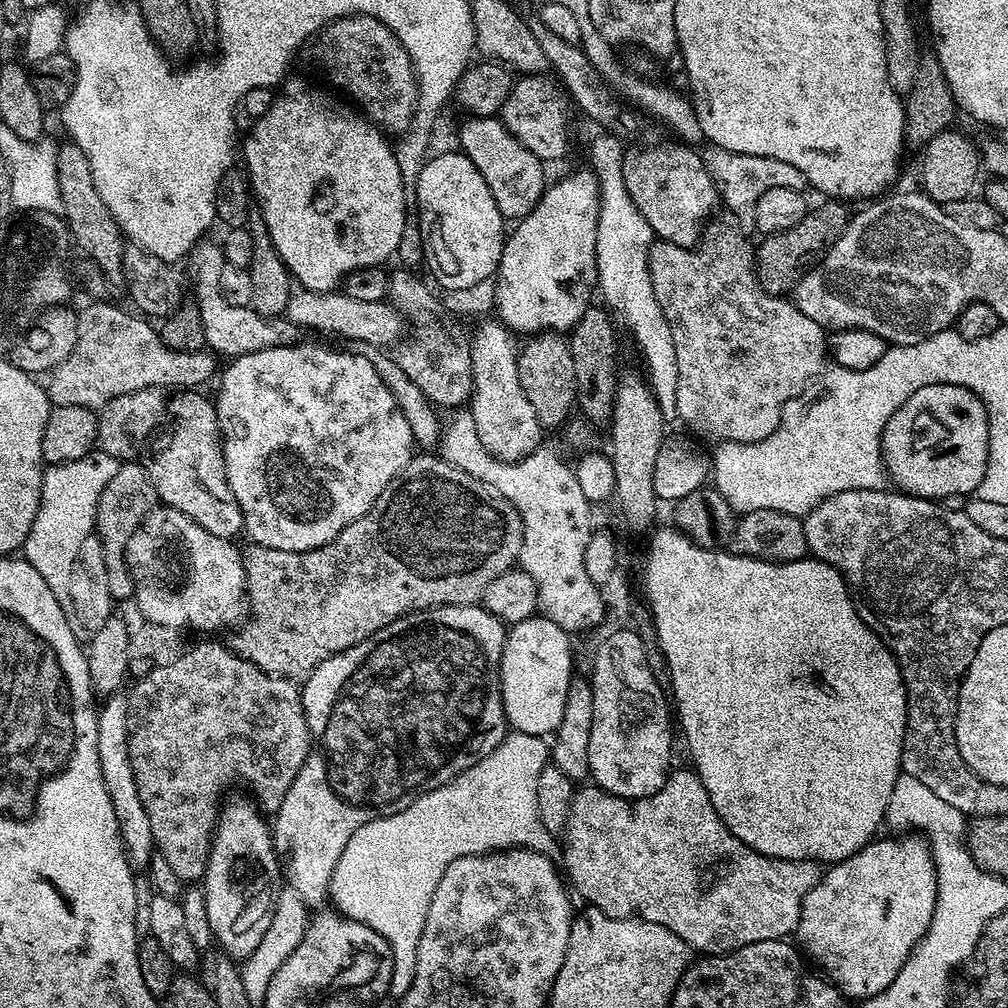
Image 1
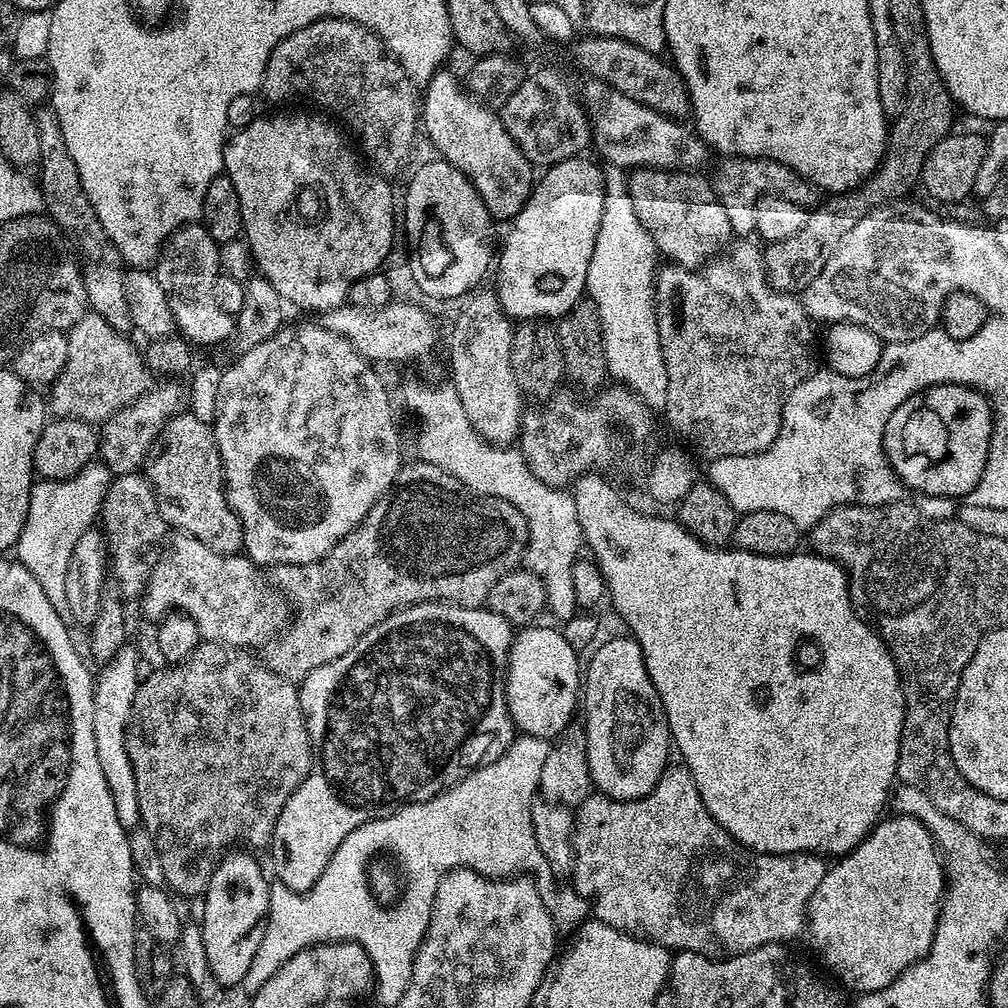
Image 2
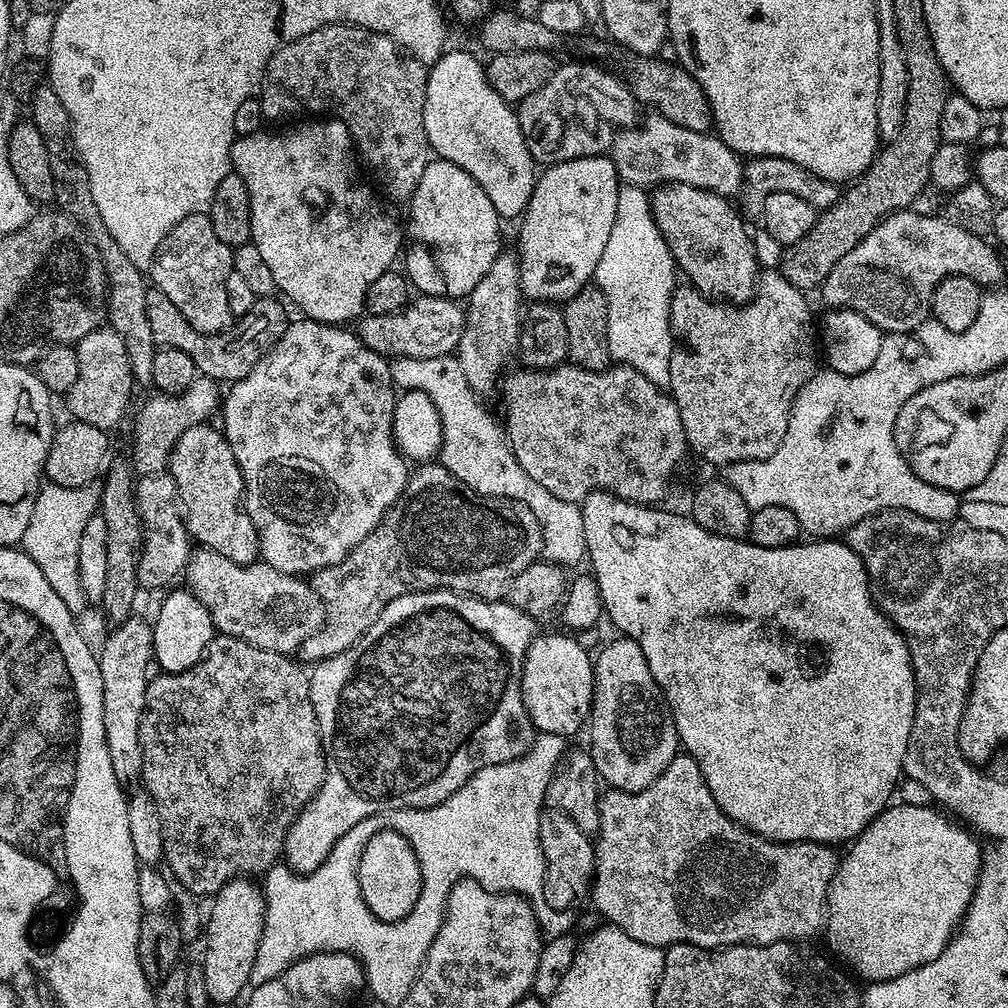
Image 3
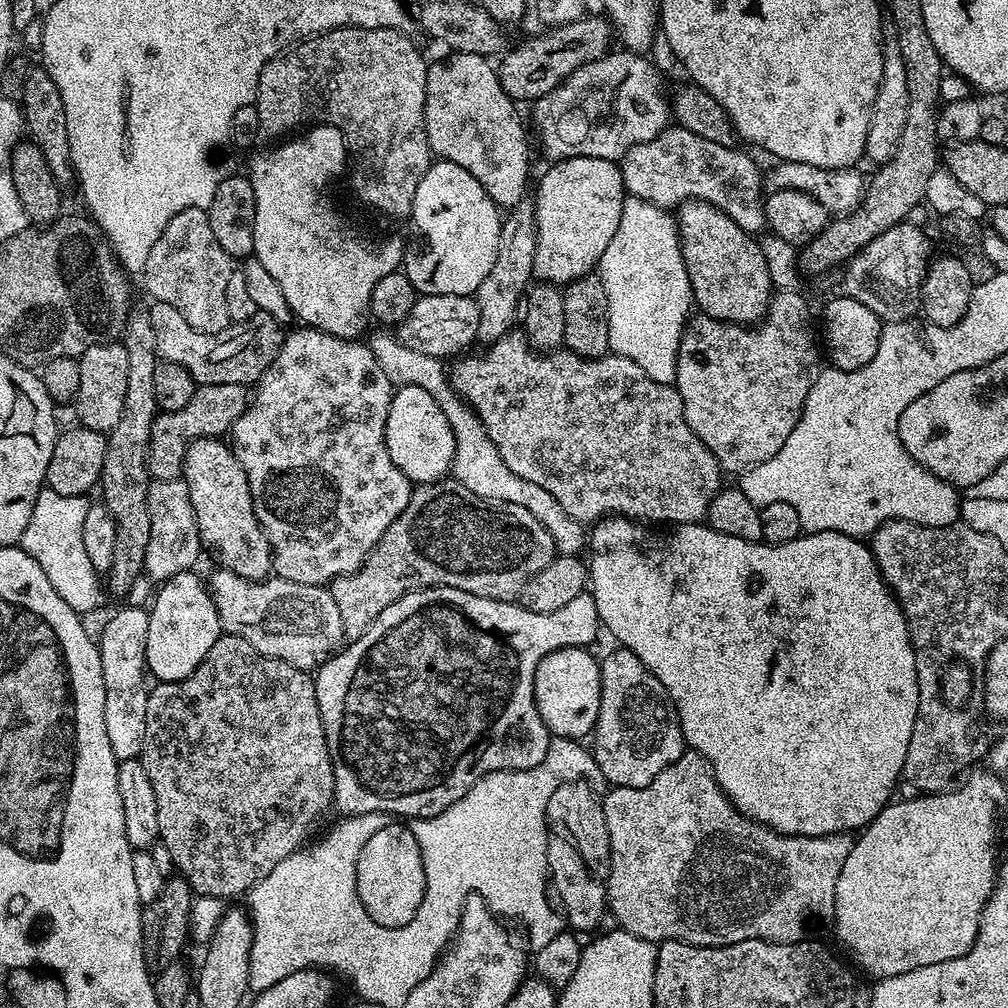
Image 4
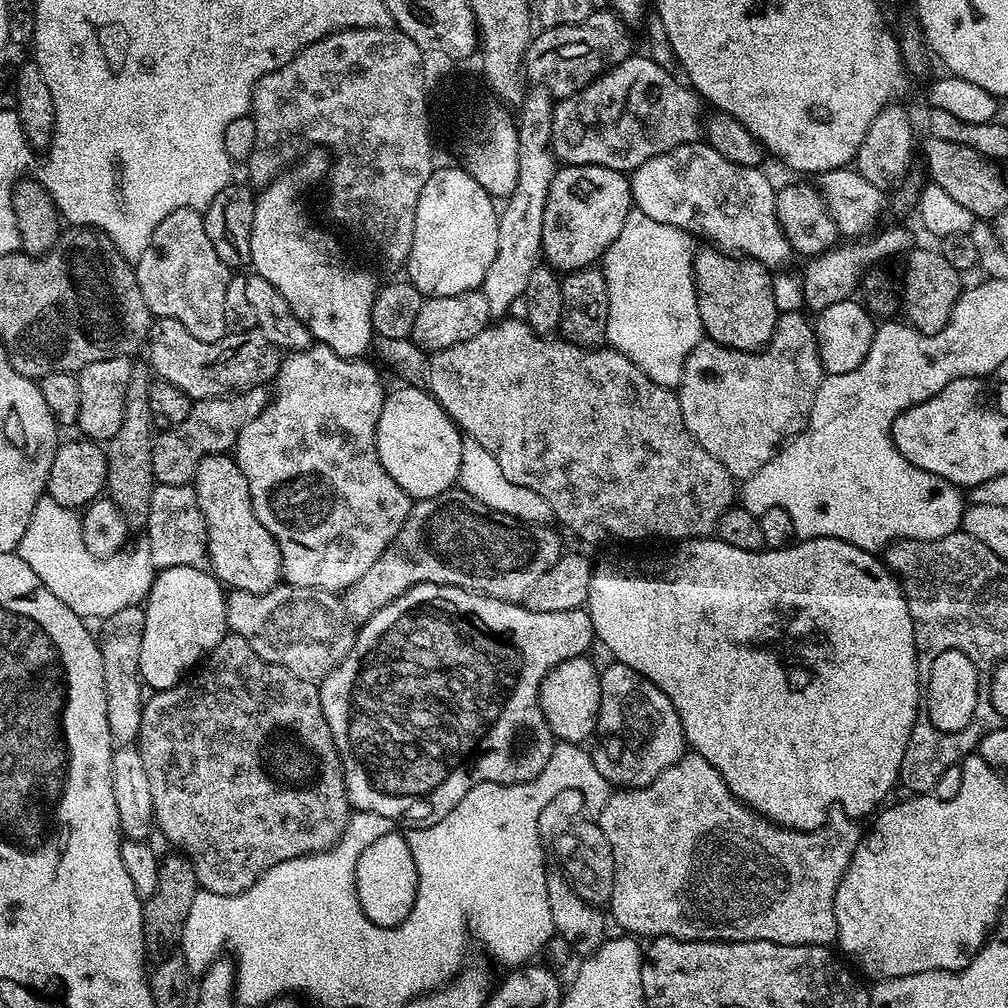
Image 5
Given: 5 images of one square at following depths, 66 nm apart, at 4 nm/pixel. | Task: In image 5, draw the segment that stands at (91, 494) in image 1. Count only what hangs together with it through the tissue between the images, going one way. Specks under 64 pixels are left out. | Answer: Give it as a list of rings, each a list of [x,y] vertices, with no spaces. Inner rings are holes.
[[[45,494],[40,497],[38,506],[34,506],[34,514],[30,514],[28,533],[22,534],[18,554],[30,570],[44,577],[46,590],[50,590],[54,598],[66,602],[74,614],[82,618],[103,618],[118,614],[118,610],[126,610],[126,606],[140,606],[147,601],[158,569],[152,563],[151,547],[143,547],[129,547],[106,558],[90,554],[90,550],[86,550],[86,542],[82,542],[77,509],[62,506]]]

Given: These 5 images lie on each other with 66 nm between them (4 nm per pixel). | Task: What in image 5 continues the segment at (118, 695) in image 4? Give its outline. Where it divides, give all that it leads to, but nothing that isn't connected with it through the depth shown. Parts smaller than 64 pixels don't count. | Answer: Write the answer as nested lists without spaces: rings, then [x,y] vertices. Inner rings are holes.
[[[126,606],[118,614],[103,617],[104,624],[98,628],[98,643],[102,654],[102,670],[106,686],[106,706],[113,741],[128,746],[139,737],[146,688],[138,670],[138,650],[142,646],[142,630],[146,630],[143,607]]]

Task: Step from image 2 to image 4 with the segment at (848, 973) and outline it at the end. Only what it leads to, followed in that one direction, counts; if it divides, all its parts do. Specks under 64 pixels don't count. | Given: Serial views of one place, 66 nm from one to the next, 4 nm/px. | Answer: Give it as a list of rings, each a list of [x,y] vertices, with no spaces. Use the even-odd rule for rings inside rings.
[[[972,770],[967,773],[968,781],[957,792],[945,790],[939,794],[916,794],[913,800],[898,801],[899,799],[897,799],[895,802],[890,802],[855,837],[850,854],[846,854],[842,874],[838,874],[838,886],[834,894],[834,929],[836,928],[837,938],[848,947],[849,954],[856,959],[855,967],[861,973],[869,972],[872,978],[885,980],[898,974],[906,974],[910,970],[918,970],[918,966],[934,966],[934,962],[946,962],[959,956],[965,956],[974,946],[982,910],[990,898],[993,886],[996,885],[998,867],[996,811],[999,810],[1000,803],[1004,800],[1004,786],[1006,786],[1005,781],[993,771],[976,771]]]

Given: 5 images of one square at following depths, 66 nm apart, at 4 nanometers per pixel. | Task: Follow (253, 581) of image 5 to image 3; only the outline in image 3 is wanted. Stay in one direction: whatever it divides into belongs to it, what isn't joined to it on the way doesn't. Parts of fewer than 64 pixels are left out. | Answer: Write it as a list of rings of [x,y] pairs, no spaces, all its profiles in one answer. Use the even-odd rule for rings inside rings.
[[[211,423],[195,424],[178,438],[168,456],[167,475],[172,475],[176,483],[176,492],[188,511],[183,517],[184,525],[188,527],[188,535],[201,549],[222,554],[222,558],[230,558],[230,562],[239,564],[255,564],[260,555],[260,543],[254,522],[244,511],[244,479],[240,473],[238,462],[234,458],[234,450],[230,450],[228,439],[223,431],[212,429]]]

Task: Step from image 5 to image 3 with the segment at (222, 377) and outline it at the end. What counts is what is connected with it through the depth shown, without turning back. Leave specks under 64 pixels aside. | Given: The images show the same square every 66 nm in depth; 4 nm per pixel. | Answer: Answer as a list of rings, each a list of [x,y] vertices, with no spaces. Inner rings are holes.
[[[157,295],[154,302],[149,303],[146,318],[150,318],[150,334],[154,334],[156,345],[182,350],[192,357],[199,375],[209,376],[217,382],[241,380],[246,374],[250,374],[250,370],[262,359],[265,352],[282,338],[290,323],[290,316],[284,313],[283,306],[276,298],[257,299],[252,305],[251,314],[243,317],[244,329],[241,332],[233,331],[229,336],[213,335],[209,344],[204,344],[205,337],[189,326],[182,310],[178,310],[178,306],[171,304],[165,296]]]

